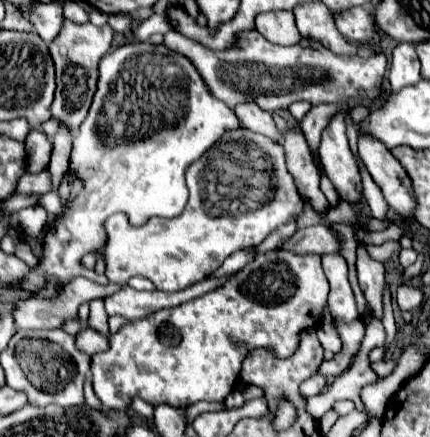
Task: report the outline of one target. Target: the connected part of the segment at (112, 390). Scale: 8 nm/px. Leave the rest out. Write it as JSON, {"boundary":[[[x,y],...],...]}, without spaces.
{"boundary":[[[281,249],[257,255],[255,261],[247,263],[237,275],[233,275],[229,285],[221,285],[221,289],[207,293],[197,301],[187,301],[185,305],[151,313],[141,321],[131,321],[111,335],[109,351],[95,353],[91,357],[93,391],[103,407],[113,411],[127,411],[135,397],[151,403],[153,407],[187,407],[197,403],[197,399],[225,401],[225,397],[235,389],[241,361],[247,351],[255,347],[269,347],[275,349],[279,357],[289,357],[297,349],[299,333],[319,325],[319,313],[327,303],[327,293],[329,283],[319,255],[295,255]]]}

